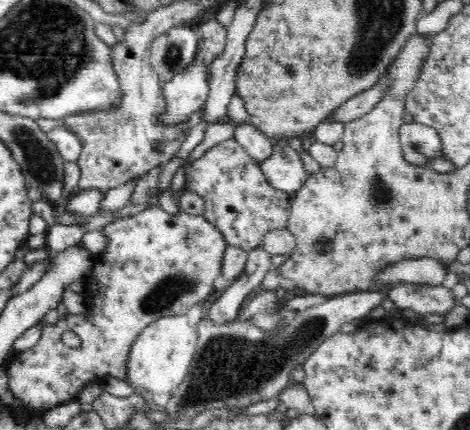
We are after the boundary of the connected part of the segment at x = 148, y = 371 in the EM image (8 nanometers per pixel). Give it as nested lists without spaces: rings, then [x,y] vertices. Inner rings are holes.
[[[183,313],[158,317],[136,337],[128,355],[128,376],[132,388],[142,388],[155,397],[172,392],[184,382],[195,354],[198,331],[190,327]]]

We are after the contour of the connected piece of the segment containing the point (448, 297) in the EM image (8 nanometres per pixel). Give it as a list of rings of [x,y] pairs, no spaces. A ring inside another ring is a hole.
[[[401,282],[388,293],[399,309],[414,310],[420,315],[445,315],[454,308],[454,296],[443,284],[419,286]]]

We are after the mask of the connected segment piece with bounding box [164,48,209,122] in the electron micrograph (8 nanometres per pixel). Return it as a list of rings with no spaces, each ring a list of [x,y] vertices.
[[[202,49],[193,59],[194,63],[186,71],[174,76],[164,84],[164,100],[169,112],[165,115],[167,122],[188,118],[203,108],[209,94],[206,80],[206,64]]]

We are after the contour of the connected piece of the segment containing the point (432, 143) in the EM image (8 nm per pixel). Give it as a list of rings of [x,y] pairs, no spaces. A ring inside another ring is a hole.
[[[415,121],[397,130],[401,158],[411,166],[426,167],[430,158],[444,158],[444,141],[440,132],[430,125]]]

